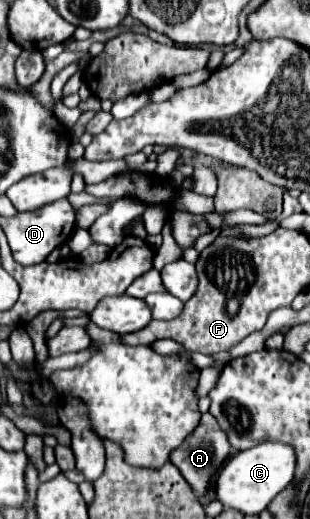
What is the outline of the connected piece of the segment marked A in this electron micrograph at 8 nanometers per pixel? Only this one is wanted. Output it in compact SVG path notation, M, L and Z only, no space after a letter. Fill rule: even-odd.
M203 413L195 433L191 433L191 437L187 437L187 441L179 449L175 449L175 453L171 453L171 463L181 471L181 475L197 495L205 495L209 483L219 473L229 453L231 453L231 445L227 441L227 435L223 433L223 429L219 427L219 423L211 413Z

